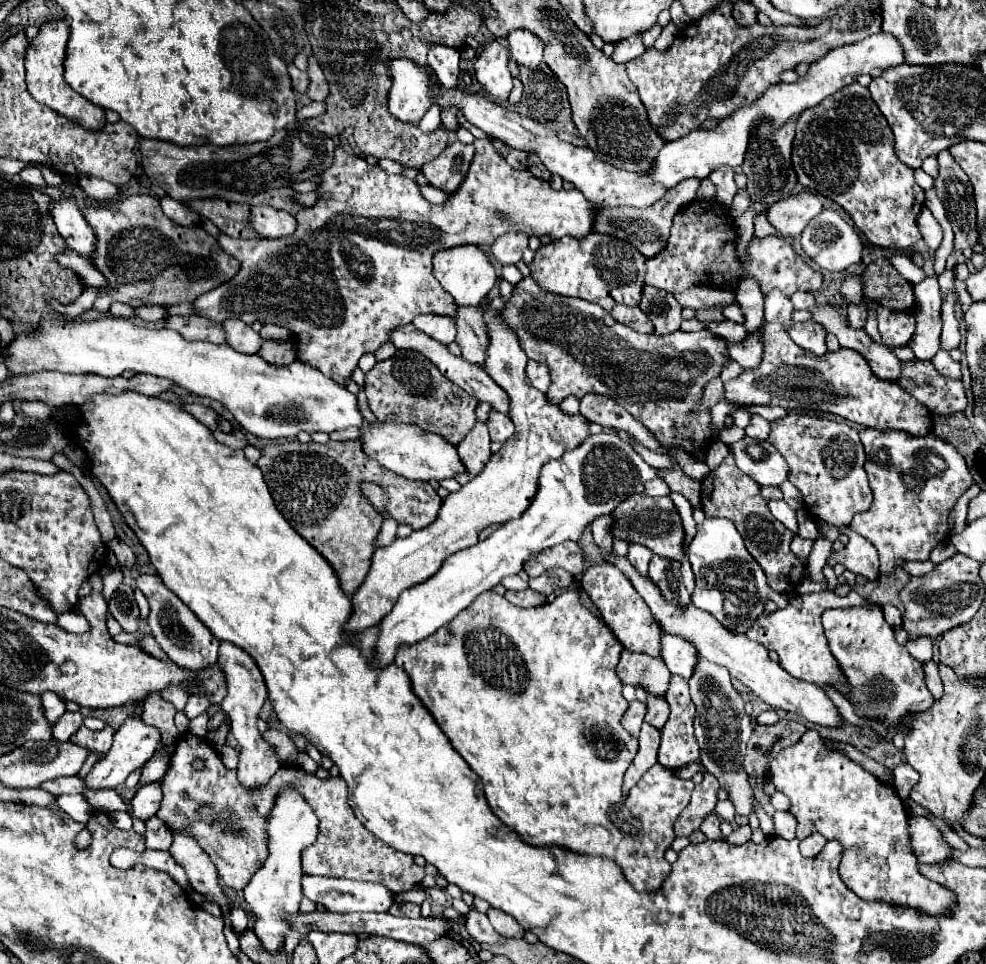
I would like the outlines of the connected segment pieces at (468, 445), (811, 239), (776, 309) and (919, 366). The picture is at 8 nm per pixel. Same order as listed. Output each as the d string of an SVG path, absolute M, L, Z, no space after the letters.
M477 421L473 431L463 439L463 443L459 443L457 447L459 459L465 467L465 473L457 473L455 481L459 485L469 483L475 475L479 475L479 471L483 471L485 463L491 457L491 449L489 449L489 431L487 425Z
M825 209L817 217L809 221L809 225L801 233L801 247L803 251L825 271L845 271L849 265L861 261L863 243L855 227L851 227L837 211Z
M771 289L765 295L765 319L767 321L781 321L781 323L789 323L791 321L791 313L793 313L793 303L787 295L783 295L779 289Z
M903 363L903 375L897 381L905 391L915 395L933 415L963 413L967 407L965 387L959 379L947 379L935 371L933 363Z

